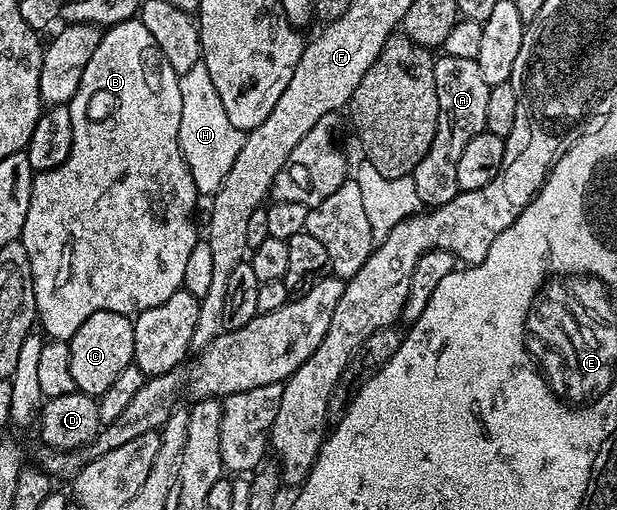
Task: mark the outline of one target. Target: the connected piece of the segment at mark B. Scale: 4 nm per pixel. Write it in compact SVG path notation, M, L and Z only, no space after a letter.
M141 20L121 22L109 27L103 33L96 52L92 52L92 60L84 68L84 76L80 80L80 88L76 88L74 98L68 104L72 116L72 152L64 164L60 164L51 170L43 170L35 173L30 203L28 204L28 216L24 220L21 243L24 252L28 252L28 264L32 264L32 276L34 277L34 295L36 296L37 325L41 333L50 340L69 340L92 316L92 312L120 312L127 316L137 316L148 308L156 308L156 304L164 304L172 292L182 289L184 280L184 267L188 264L188 252L192 252L195 242L199 241L200 234L194 231L190 223L190 217L194 214L194 201L200 198L198 190L194 187L192 176L186 167L184 156L180 152L180 84L179 75L164 60L164 52L152 40L152 32L144 28Z

